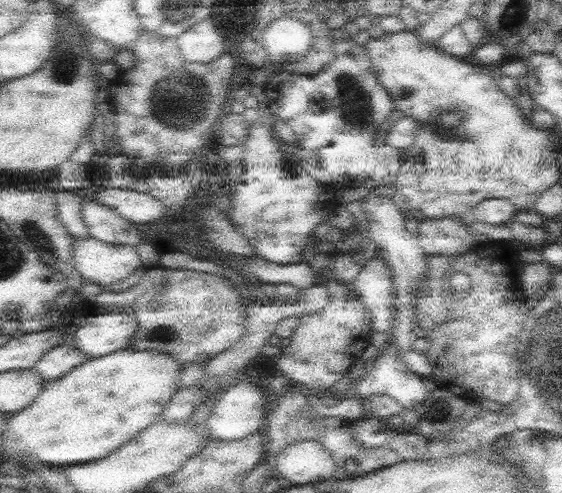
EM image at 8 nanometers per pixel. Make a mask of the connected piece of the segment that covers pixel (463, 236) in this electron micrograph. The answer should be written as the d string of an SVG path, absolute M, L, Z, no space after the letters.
M464 216L430 217L418 224L417 236L427 255L464 254L476 245L474 233L462 222Z

